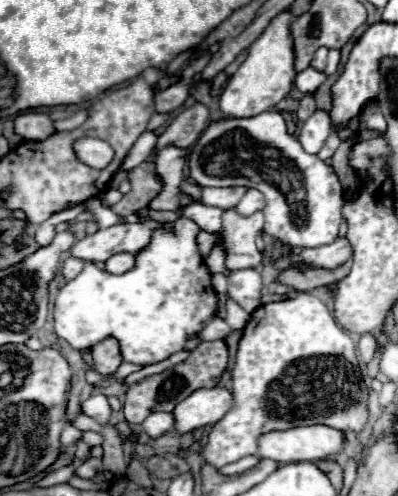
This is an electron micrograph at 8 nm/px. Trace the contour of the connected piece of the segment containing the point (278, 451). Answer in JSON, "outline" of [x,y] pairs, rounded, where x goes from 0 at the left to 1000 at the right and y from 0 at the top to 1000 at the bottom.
{"outline":[[[829,859],[729,863],[719,871],[673,871],[648,887],[648,919],[698,935],[724,931],[799,931],[819,927],[864,903],[864,875]]]}

